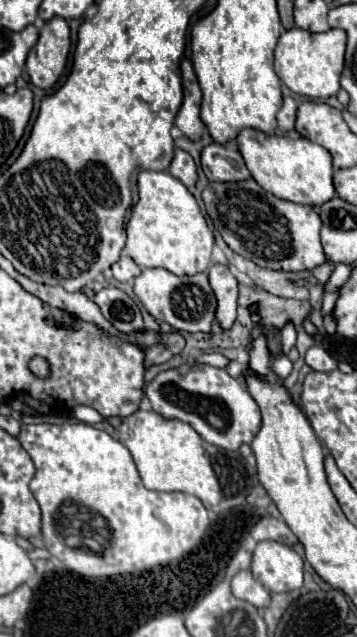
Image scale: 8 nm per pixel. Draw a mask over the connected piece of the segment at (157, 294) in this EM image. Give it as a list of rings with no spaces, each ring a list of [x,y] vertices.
[[[150,268],[150,270],[144,270],[142,276],[136,278],[134,294],[138,296],[138,300],[148,310],[150,316],[154,316],[158,322],[168,322],[174,330],[208,332],[214,322],[216,298],[214,298],[214,292],[210,288],[206,274],[176,276],[164,268]]]

